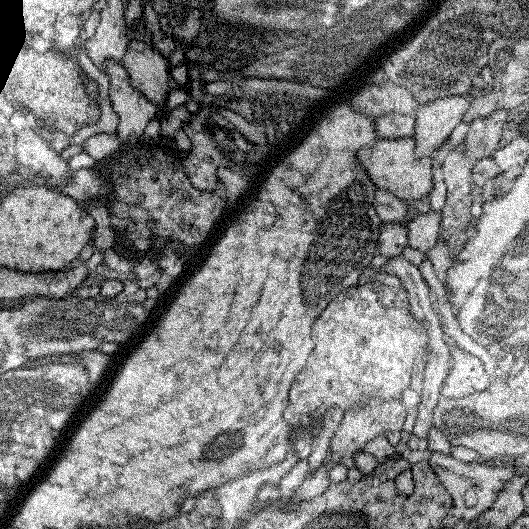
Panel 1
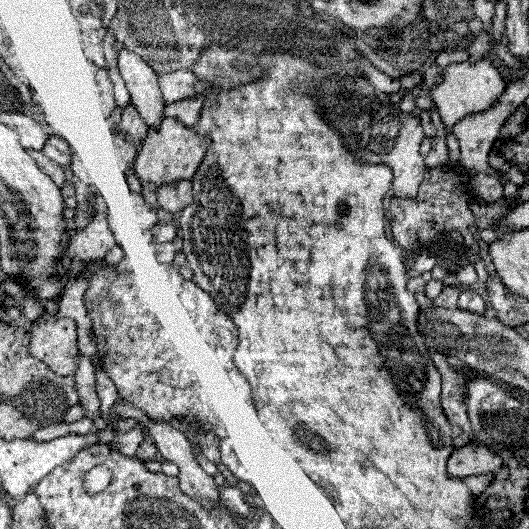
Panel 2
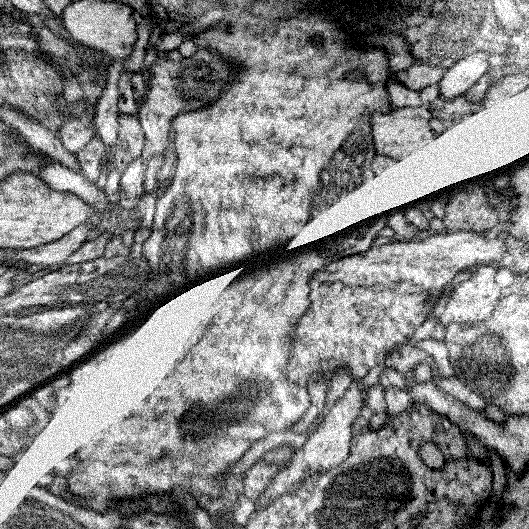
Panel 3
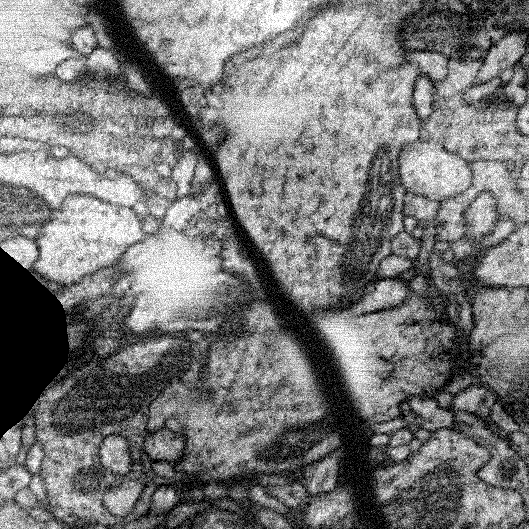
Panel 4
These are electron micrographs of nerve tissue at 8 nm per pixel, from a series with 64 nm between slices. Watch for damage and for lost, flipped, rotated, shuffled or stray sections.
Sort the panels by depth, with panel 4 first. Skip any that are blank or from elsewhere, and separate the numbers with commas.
4, 3, 2, 1

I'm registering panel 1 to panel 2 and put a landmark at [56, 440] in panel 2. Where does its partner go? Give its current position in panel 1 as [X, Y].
[448, 454]

